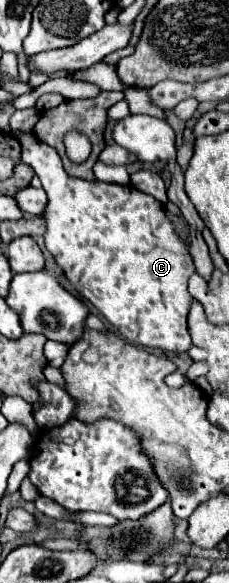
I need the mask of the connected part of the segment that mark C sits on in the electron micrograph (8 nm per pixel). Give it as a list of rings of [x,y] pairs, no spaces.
[[[31,132],[19,134],[19,142],[23,146],[21,162],[35,170],[43,190],[47,192],[47,206],[43,210],[47,226],[45,246],[55,256],[69,282],[129,342],[169,352],[187,352],[191,346],[191,336],[187,330],[187,312],[191,306],[187,280],[195,272],[195,266],[189,250],[179,240],[173,224],[167,220],[163,206],[153,196],[139,192],[133,186],[89,182],[69,176],[63,170],[55,148],[41,144]]]

